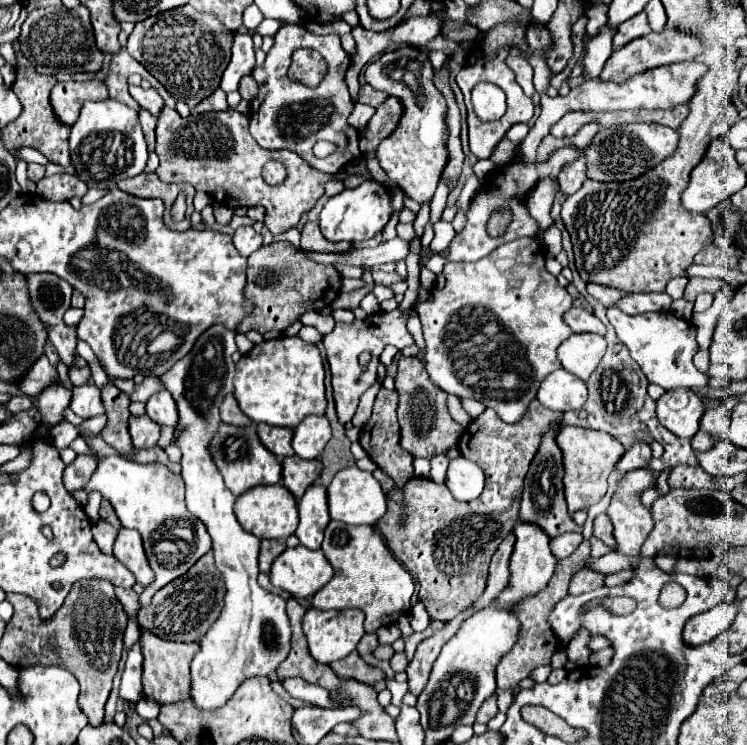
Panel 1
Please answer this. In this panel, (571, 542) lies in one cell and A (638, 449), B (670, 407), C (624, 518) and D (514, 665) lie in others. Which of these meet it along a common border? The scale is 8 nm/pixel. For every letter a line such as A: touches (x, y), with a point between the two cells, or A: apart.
A: apart
B: apart
C: apart
D: touches (573, 551)

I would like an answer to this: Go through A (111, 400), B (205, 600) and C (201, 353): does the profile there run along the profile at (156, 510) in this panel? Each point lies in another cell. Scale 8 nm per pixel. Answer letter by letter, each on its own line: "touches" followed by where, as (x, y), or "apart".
A: touches (124, 457)
B: touches (173, 580)
C: touches (185, 498)

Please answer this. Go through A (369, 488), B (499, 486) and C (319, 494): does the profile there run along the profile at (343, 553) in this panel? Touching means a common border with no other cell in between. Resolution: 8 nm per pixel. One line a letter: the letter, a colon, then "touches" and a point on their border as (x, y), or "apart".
A: touches (351, 524)
B: touches (387, 544)
C: touches (323, 533)

